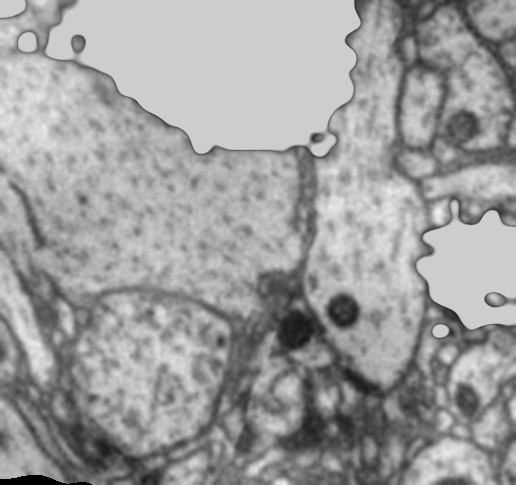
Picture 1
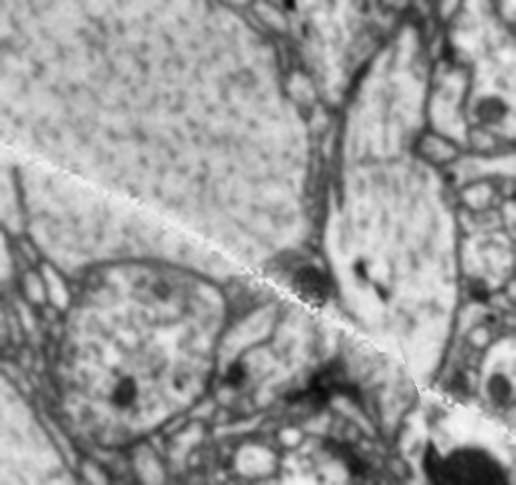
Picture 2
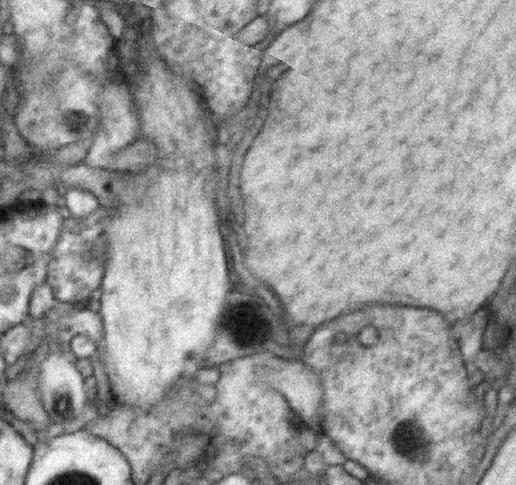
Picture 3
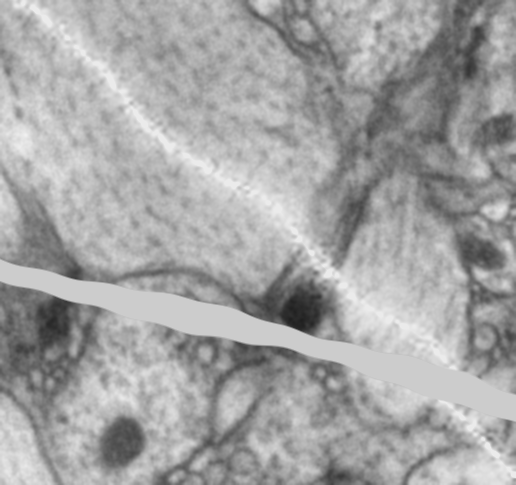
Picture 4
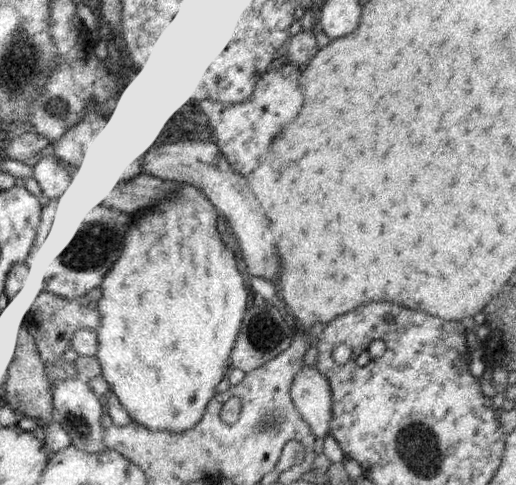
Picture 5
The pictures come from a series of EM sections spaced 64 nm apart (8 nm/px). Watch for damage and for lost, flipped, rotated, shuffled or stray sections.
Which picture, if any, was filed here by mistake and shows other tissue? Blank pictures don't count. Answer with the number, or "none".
none

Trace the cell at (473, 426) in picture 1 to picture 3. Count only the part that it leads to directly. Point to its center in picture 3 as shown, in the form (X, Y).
(21, 397)

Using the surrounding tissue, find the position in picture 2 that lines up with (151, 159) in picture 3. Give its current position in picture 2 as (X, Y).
(407, 149)

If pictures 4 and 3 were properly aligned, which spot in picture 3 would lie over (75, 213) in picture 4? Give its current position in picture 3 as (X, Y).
(487, 250)

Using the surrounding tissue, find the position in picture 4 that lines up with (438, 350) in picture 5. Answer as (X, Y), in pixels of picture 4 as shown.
(113, 336)

